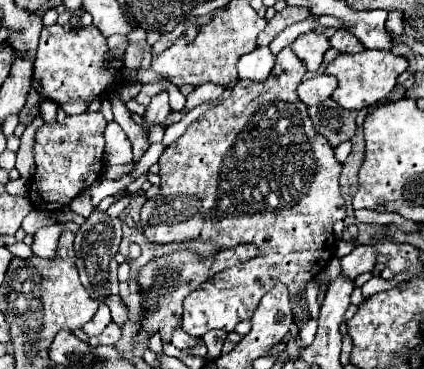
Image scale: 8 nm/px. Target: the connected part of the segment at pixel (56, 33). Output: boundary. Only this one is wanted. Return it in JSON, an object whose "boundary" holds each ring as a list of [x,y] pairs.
{"boundary":[[[59,24],[45,26],[39,38],[33,78],[41,84],[41,94],[55,102],[69,102],[73,98],[99,98],[113,82],[121,78],[117,70],[105,70],[105,52],[107,42],[95,26],[69,32],[65,32]]]}

